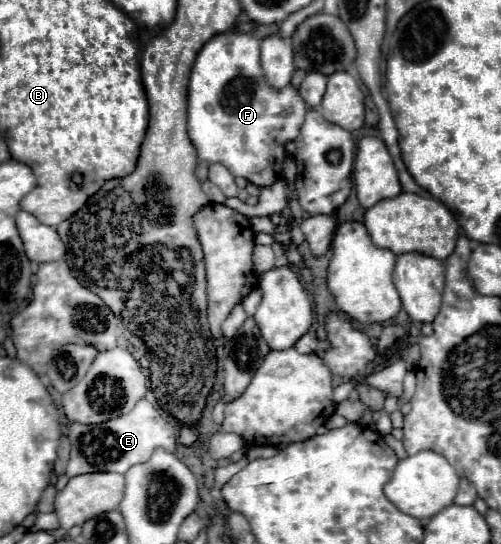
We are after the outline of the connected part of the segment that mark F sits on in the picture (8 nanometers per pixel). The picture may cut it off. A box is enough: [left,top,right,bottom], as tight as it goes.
[187,34,307,186]

